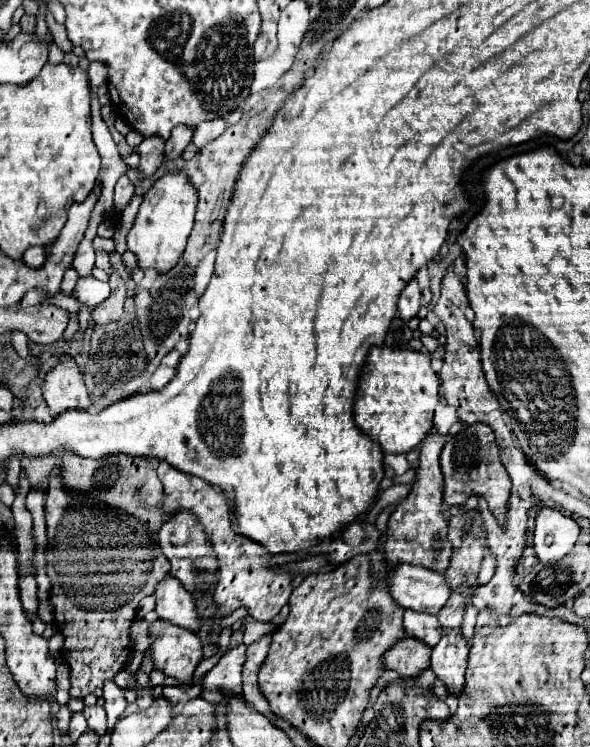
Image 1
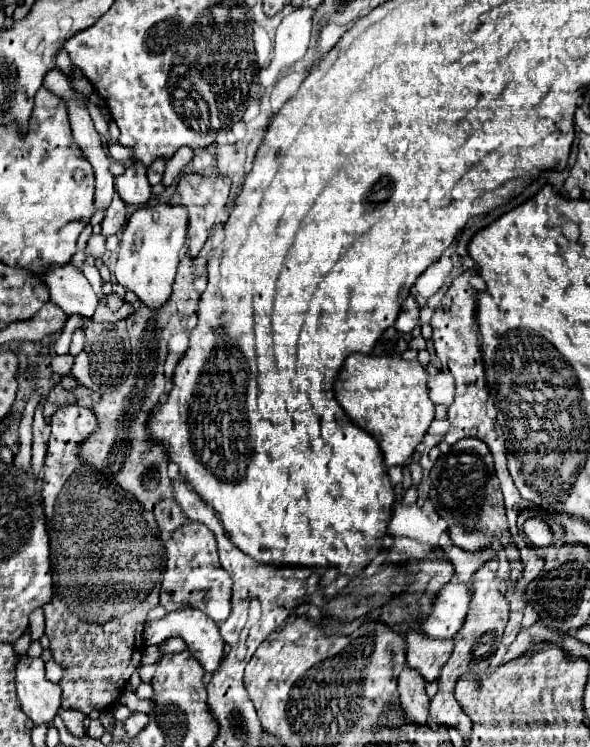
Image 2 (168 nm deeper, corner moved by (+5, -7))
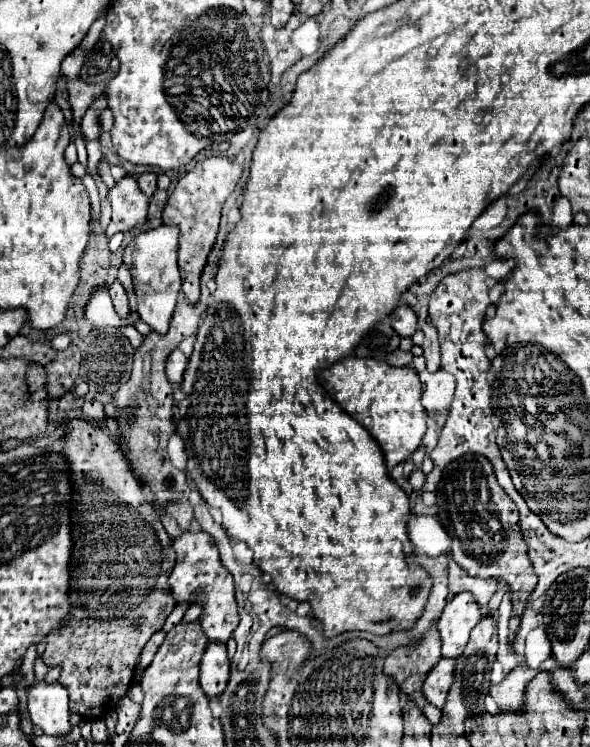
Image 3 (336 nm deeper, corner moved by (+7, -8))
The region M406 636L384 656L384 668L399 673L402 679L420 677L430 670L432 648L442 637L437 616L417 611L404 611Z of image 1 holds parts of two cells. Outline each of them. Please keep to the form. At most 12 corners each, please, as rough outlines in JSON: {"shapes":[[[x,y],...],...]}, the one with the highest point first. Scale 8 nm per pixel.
{"shapes":[[[405,610],[406,636],[435,648],[442,626],[435,615]],[[404,636],[384,656],[402,679],[430,670],[432,647]]]}

